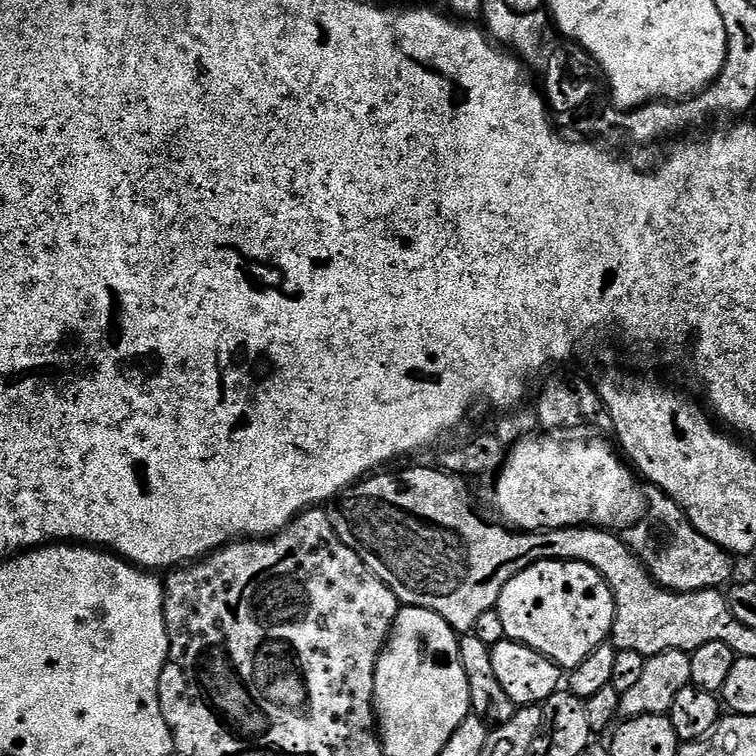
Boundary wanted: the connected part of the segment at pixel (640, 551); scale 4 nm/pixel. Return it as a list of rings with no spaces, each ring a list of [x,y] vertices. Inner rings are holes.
[[[649,487],[647,489],[646,512],[647,515],[649,512],[654,519],[660,520],[661,526],[664,527],[664,536],[668,541],[659,548],[656,544],[647,544],[646,541],[632,536],[627,537],[626,543],[639,556],[640,561],[643,562],[659,587],[673,594],[683,594],[720,590],[733,583],[732,575],[736,572],[735,562],[737,563],[733,553],[710,542],[710,538],[698,534],[690,518],[686,518],[683,510],[666,496],[661,488]]]

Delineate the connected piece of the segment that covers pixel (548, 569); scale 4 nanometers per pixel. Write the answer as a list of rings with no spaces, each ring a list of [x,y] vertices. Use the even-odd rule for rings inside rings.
[[[543,560],[531,564],[522,574],[514,574],[502,590],[495,606],[498,618],[502,618],[502,630],[509,640],[530,646],[546,658],[553,660],[561,670],[576,668],[612,635],[612,623],[616,620],[616,603],[608,583],[589,564],[573,560]]]

